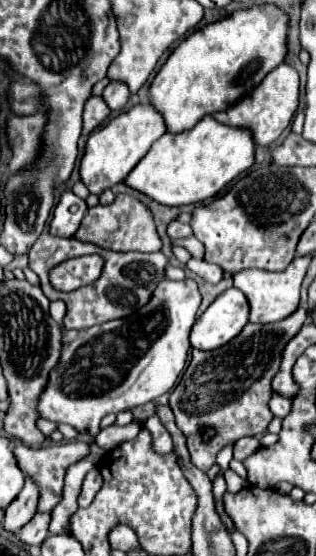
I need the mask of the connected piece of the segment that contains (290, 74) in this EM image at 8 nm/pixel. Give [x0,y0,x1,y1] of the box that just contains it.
[213,64,299,148]

